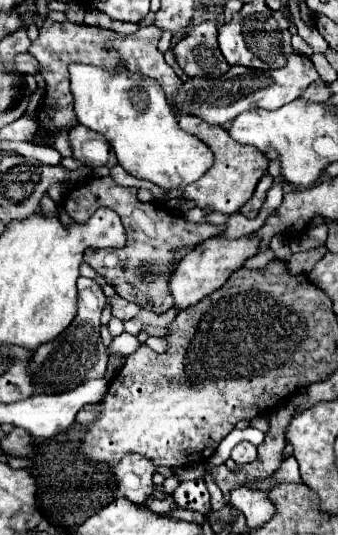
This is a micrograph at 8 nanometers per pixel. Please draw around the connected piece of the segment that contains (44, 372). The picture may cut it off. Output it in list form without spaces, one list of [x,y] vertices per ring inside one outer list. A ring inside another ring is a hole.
[[[82,294],[78,296],[78,314],[72,324],[52,342],[42,344],[28,362],[28,372],[32,376],[34,394],[60,394],[74,390],[84,380],[104,378],[108,366],[108,350],[100,340],[100,312],[96,306],[82,304]]]

